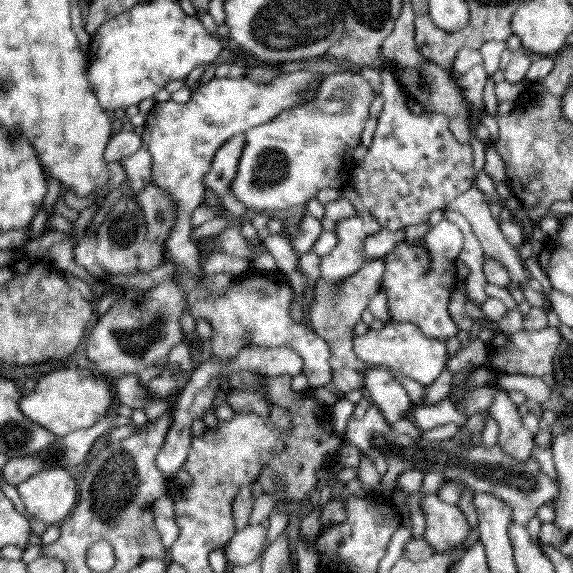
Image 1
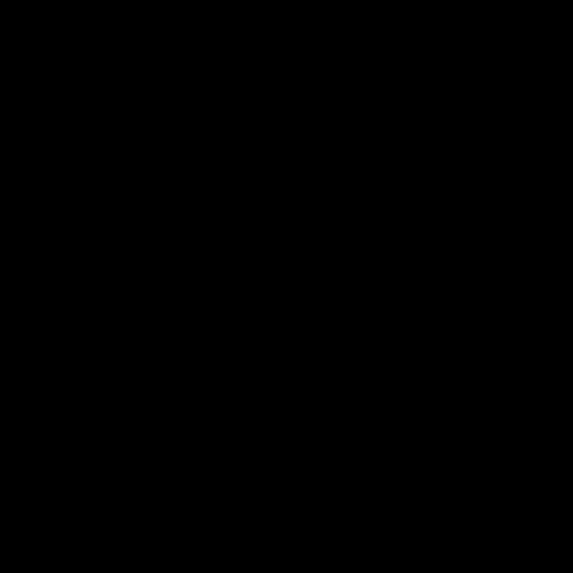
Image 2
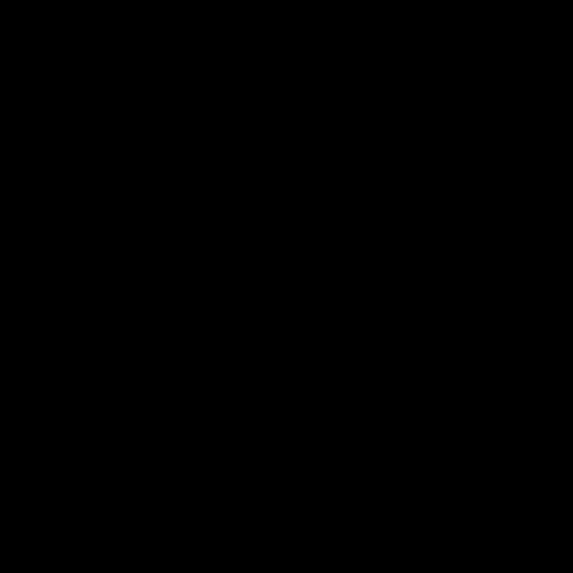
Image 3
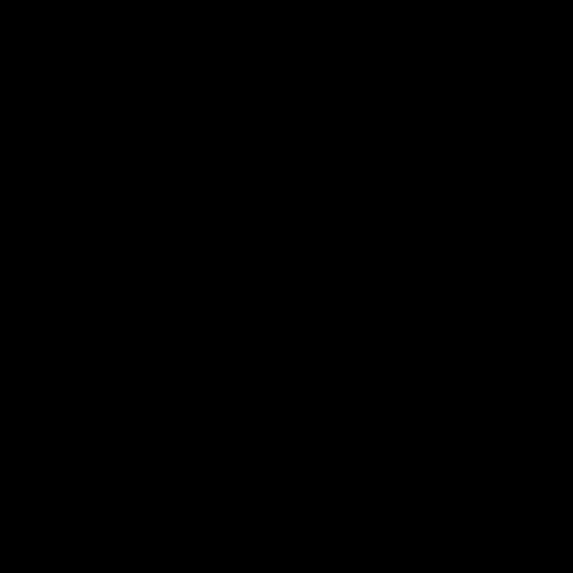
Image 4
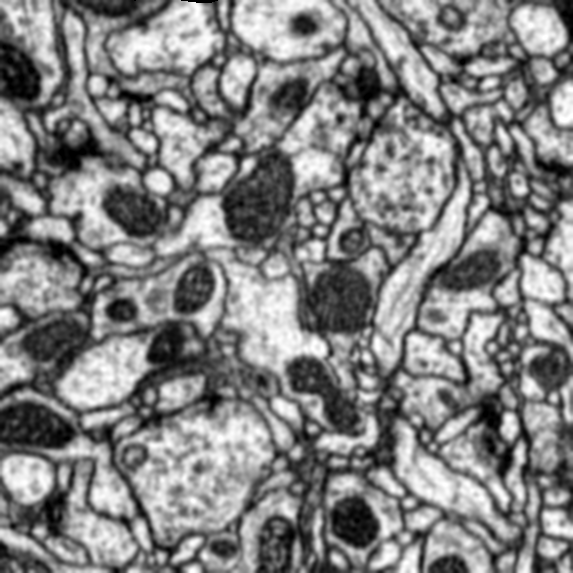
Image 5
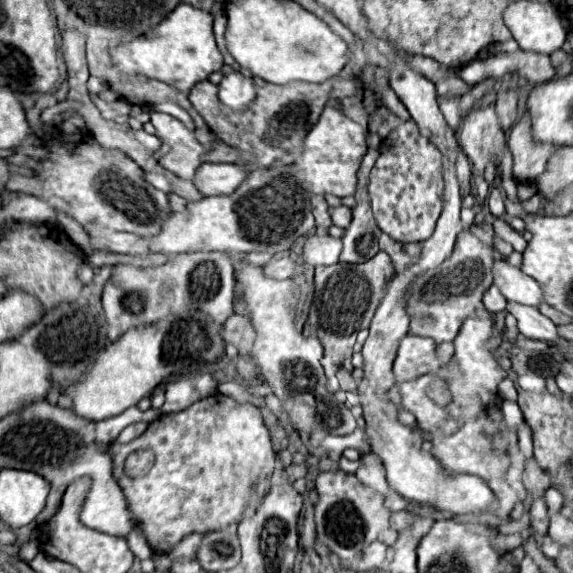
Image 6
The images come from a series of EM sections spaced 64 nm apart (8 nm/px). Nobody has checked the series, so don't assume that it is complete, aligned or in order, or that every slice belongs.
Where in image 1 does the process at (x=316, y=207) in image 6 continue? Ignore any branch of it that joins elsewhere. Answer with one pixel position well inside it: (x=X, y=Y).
(x=312, y=228)

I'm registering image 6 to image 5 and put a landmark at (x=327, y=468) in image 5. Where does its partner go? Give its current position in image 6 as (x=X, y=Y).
(x=319, y=470)

